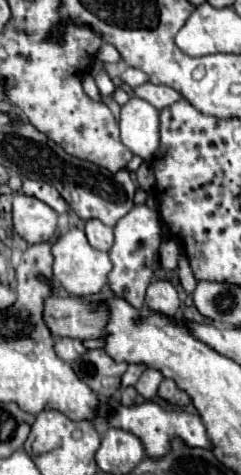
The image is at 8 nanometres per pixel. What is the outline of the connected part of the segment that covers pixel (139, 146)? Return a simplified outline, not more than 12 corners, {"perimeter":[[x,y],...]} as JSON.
{"perimeter":[[130,97],[120,141],[144,161],[158,149],[158,109]]}

